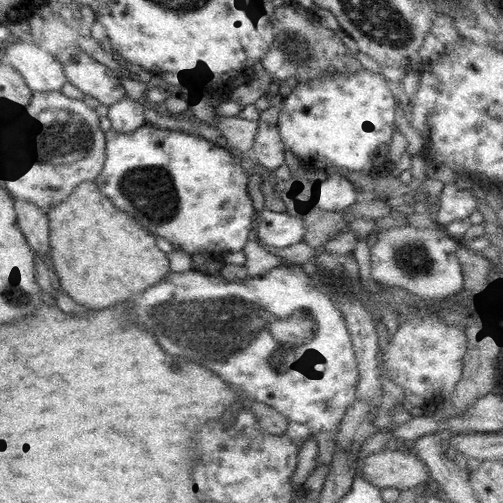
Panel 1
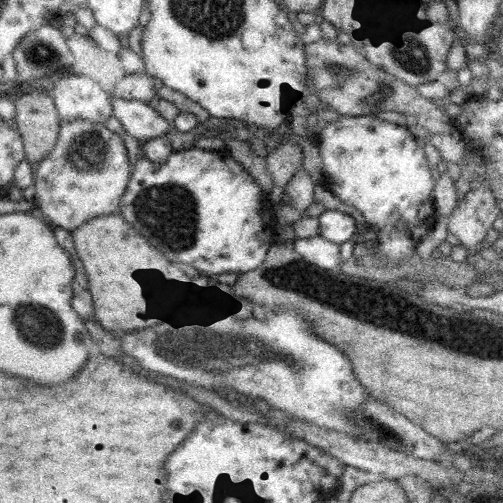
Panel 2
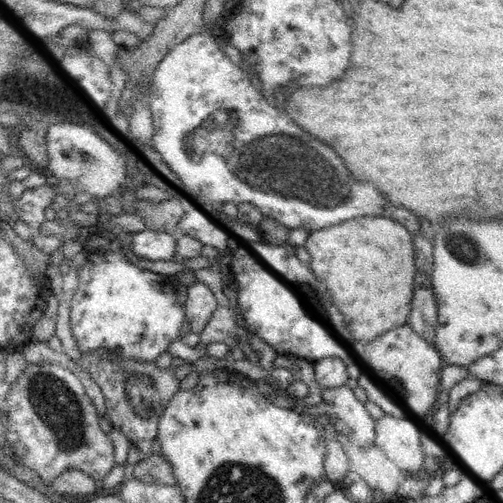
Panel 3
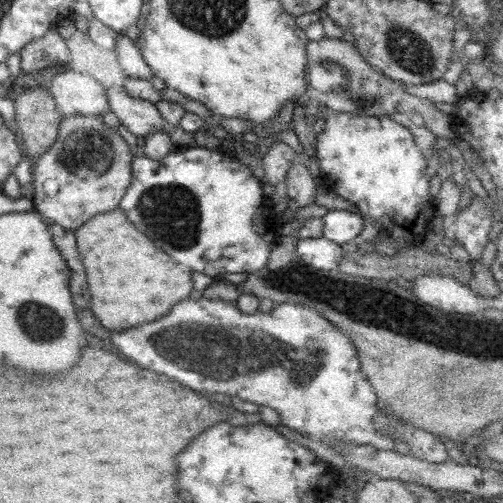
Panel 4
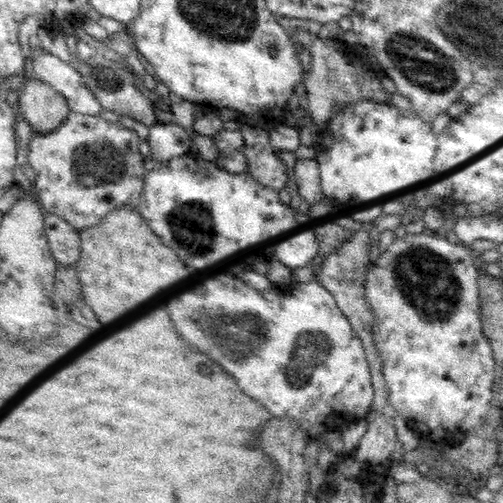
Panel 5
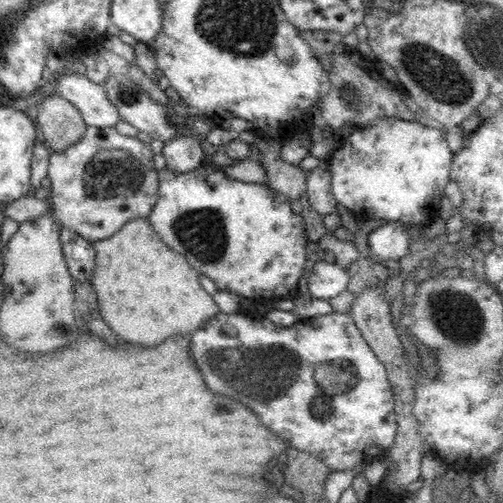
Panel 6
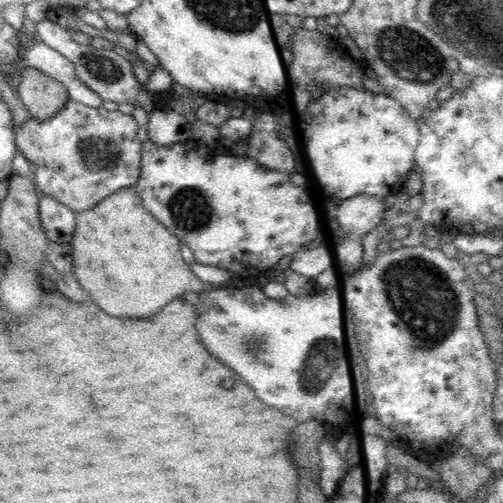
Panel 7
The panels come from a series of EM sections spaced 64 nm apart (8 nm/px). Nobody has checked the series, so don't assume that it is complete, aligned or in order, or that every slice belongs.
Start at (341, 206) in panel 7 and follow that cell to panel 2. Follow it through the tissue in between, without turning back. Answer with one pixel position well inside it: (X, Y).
(336, 227)

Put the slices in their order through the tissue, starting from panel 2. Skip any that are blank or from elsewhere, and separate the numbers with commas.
2, 4, 3, 1, 6, 5, 7

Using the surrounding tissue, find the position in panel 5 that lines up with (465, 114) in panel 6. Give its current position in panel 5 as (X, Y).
(450, 101)

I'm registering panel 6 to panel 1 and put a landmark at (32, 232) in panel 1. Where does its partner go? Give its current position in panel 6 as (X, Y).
(80, 268)

